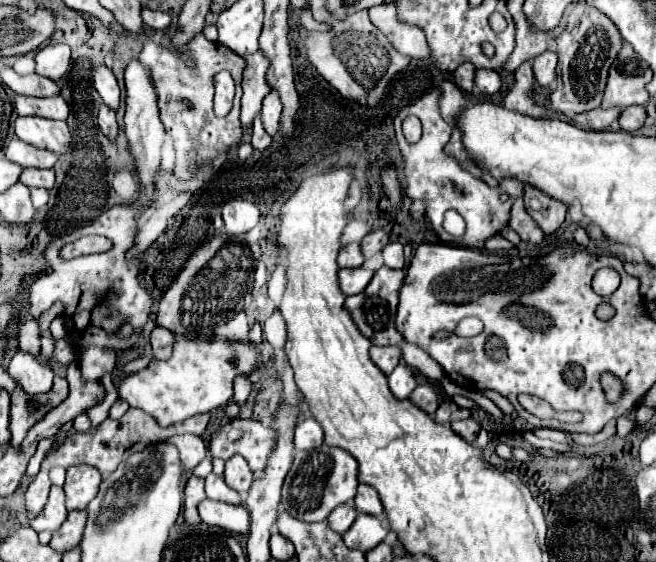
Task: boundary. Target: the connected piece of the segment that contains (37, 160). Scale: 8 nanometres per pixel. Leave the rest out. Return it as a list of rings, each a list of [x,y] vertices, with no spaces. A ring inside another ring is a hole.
[[[16,137],[4,147],[4,155],[6,155],[8,161],[18,163],[18,165],[22,165],[22,167],[50,169],[50,167],[54,167],[54,163],[58,161],[58,157],[56,157],[52,151],[32,147],[30,143],[24,143],[24,141],[16,139]]]

